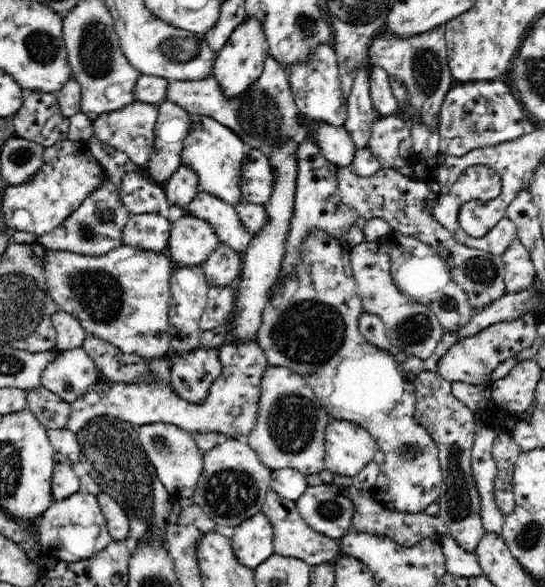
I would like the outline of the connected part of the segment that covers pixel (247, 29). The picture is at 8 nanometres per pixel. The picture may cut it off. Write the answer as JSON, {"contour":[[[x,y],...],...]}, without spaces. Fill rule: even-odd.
{"contour":[[[247,17],[229,35],[225,45],[216,53],[212,75],[221,86],[227,98],[236,98],[257,81],[264,61],[267,58],[267,41],[261,22],[255,18]]]}

